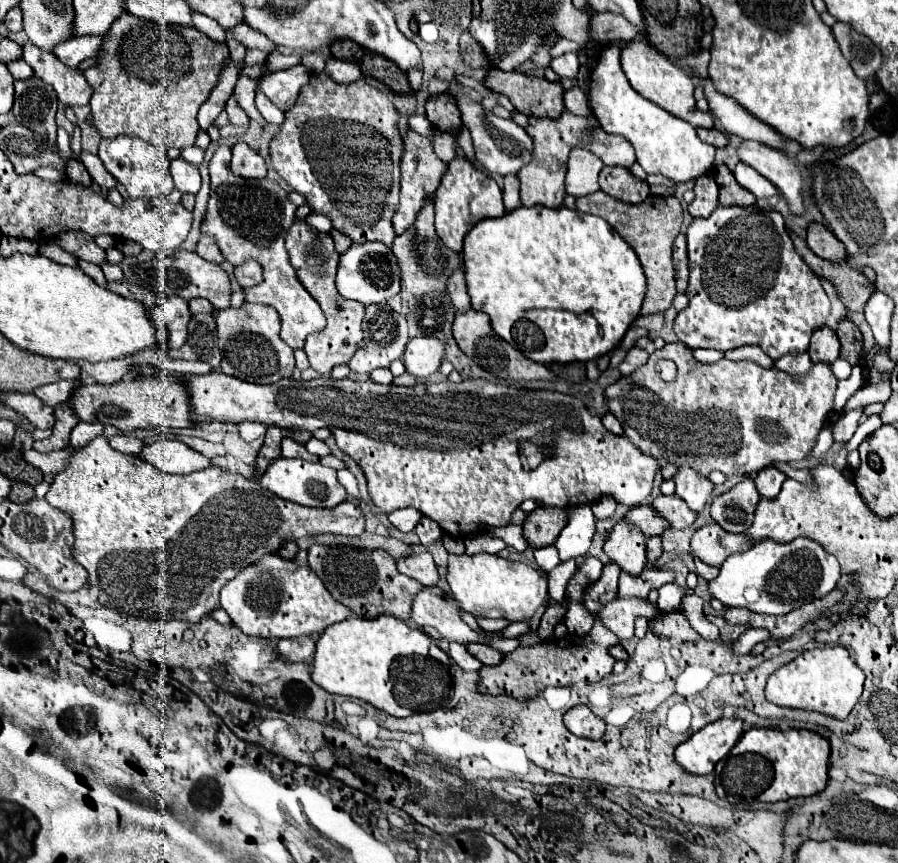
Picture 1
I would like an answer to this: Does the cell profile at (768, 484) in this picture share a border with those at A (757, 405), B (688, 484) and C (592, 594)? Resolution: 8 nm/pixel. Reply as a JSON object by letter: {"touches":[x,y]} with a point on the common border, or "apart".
{"A":{"touches":[762,469]},"B":"apart","C":"apart"}

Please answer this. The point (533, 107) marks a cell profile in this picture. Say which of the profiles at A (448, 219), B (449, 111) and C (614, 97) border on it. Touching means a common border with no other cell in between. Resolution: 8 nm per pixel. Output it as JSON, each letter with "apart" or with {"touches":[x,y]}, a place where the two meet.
{"A":"apart","B":"apart","C":"apart"}

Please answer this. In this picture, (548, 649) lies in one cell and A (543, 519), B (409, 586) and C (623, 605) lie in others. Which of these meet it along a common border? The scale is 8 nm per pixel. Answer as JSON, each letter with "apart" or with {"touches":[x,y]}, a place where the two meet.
{"A":"apart","B":"apart","C":{"touches":[608,628]}}

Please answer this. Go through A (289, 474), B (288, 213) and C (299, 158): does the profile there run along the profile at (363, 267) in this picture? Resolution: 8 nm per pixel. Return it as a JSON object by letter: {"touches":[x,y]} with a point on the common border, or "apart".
{"A":"apart","B":"apart","C":{"touches":[373,240]}}

